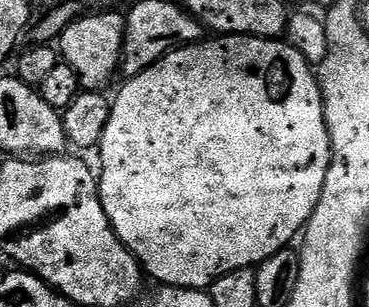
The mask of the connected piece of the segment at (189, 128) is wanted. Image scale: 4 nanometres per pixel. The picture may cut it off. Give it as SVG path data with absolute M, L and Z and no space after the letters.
M226 35L223 37L212 37L212 40L192 43L188 47L177 47L168 55L163 55L158 62L152 67L148 67L142 73L131 76L127 80L128 84L117 93L116 99L111 100L112 112L110 113L110 121L106 121L106 133L102 133L102 141L98 148L100 154L100 171L98 167L98 190L100 200L104 206L106 217L110 221L110 225L114 229L116 236L123 241L128 247L128 251L140 262L141 268L149 276L152 275L157 279L157 284L166 287L189 287L191 291L199 291L201 289L211 288L214 281L218 281L218 277L222 277L231 271L238 269L257 268L270 257L274 257L274 253L285 250L289 246L288 243L292 238L299 236L304 228L308 225L309 217L314 213L314 209L318 205L318 201L322 197L322 185L326 185L326 173L330 169L330 161L332 160L332 146L330 145L330 137L326 129L326 121L324 120L324 98L320 92L320 80L317 72L311 63L308 63L306 57L290 46L286 41L280 39L259 39L253 35Z

